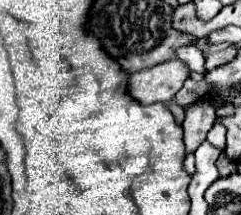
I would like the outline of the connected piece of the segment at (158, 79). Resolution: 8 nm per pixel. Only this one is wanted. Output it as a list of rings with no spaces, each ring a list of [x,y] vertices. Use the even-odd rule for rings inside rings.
[[[174,58],[170,62],[154,66],[154,68],[130,74],[128,92],[142,104],[168,102],[182,88],[182,84],[188,76],[190,76],[188,64]]]

